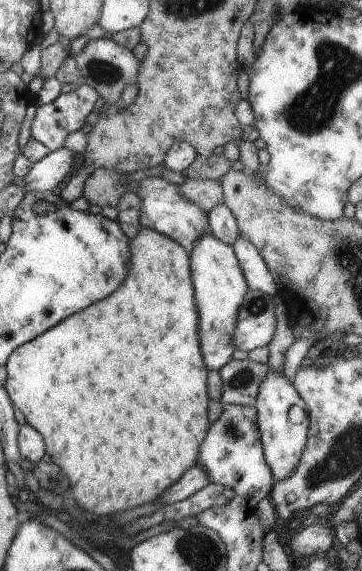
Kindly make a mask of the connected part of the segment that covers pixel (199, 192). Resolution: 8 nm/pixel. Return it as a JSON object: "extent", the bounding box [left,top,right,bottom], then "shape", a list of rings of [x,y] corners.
{"extent":[178,178,223,212],"shape":[[[186,178],[184,183],[178,185],[178,189],[186,199],[192,200],[205,212],[223,203],[223,193],[219,180],[193,180]]]}

